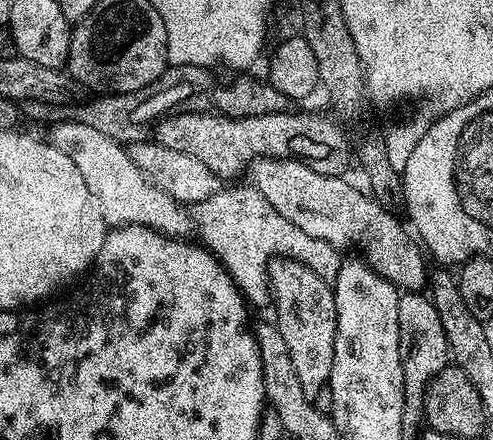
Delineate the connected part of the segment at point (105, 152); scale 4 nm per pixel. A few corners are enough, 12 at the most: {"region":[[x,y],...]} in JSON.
{"region":[[69,120],[50,145],[76,164],[107,227],[177,230],[180,203],[123,143]]}

